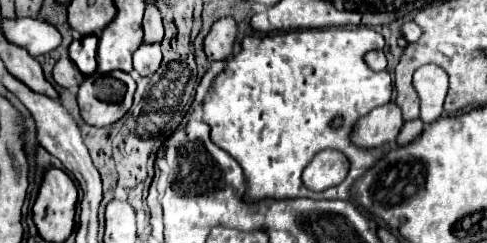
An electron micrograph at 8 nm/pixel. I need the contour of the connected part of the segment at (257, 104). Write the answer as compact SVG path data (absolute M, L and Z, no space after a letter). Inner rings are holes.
M371 27L307 31L245 37L241 53L227 59L225 69L215 79L211 97L203 103L203 119L211 127L211 141L227 151L243 169L247 179L243 199L247 203L307 195L349 201L353 183L391 149L363 149L351 143L351 131L357 119L391 101L393 83L389 73L377 73L363 61L369 49L383 47L383 35ZM337 115L343 117L343 125L331 129L329 125ZM333 147L351 159L347 179L323 193L309 191L301 183L305 165L317 151Z

